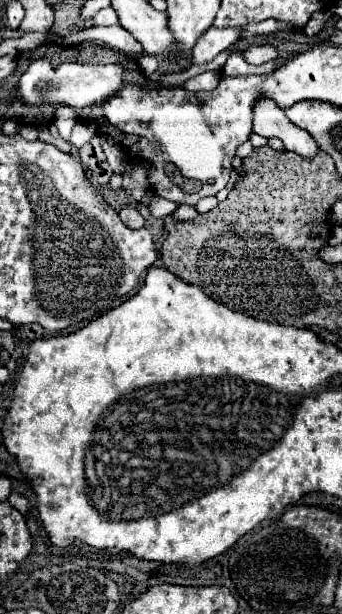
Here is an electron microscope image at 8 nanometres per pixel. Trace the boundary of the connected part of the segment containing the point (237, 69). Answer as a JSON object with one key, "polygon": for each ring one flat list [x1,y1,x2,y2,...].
{"polygon":[[231,53,225,67,223,67,223,75,265,75,265,73,273,73,277,67,277,63,269,61,263,65,249,65,239,53]]}

